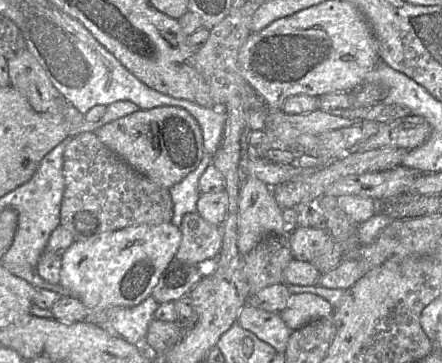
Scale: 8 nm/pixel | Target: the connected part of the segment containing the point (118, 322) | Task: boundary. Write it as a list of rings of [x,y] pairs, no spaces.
[[[151,296],[134,307],[113,307],[103,314],[103,326],[135,346],[142,346],[159,303]]]

